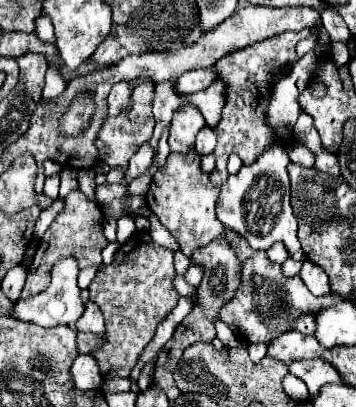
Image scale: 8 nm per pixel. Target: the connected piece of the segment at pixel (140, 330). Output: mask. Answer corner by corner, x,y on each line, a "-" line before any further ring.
137,231
127,243
119,247
115,261
107,265
103,273
97,273
97,277
91,281
89,297
103,311
107,335
105,345
91,355
97,359
105,379
113,379
115,375
129,377
139,355
153,339
159,321
163,321
177,305
179,293
173,289
173,277
173,251
153,243
149,233

